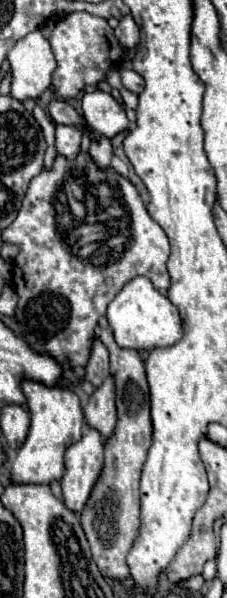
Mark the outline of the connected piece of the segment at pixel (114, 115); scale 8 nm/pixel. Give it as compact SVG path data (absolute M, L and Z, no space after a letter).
M96 90L84 94L82 112L86 122L98 136L106 136L112 140L118 132L128 128L128 118L124 108L108 92Z

